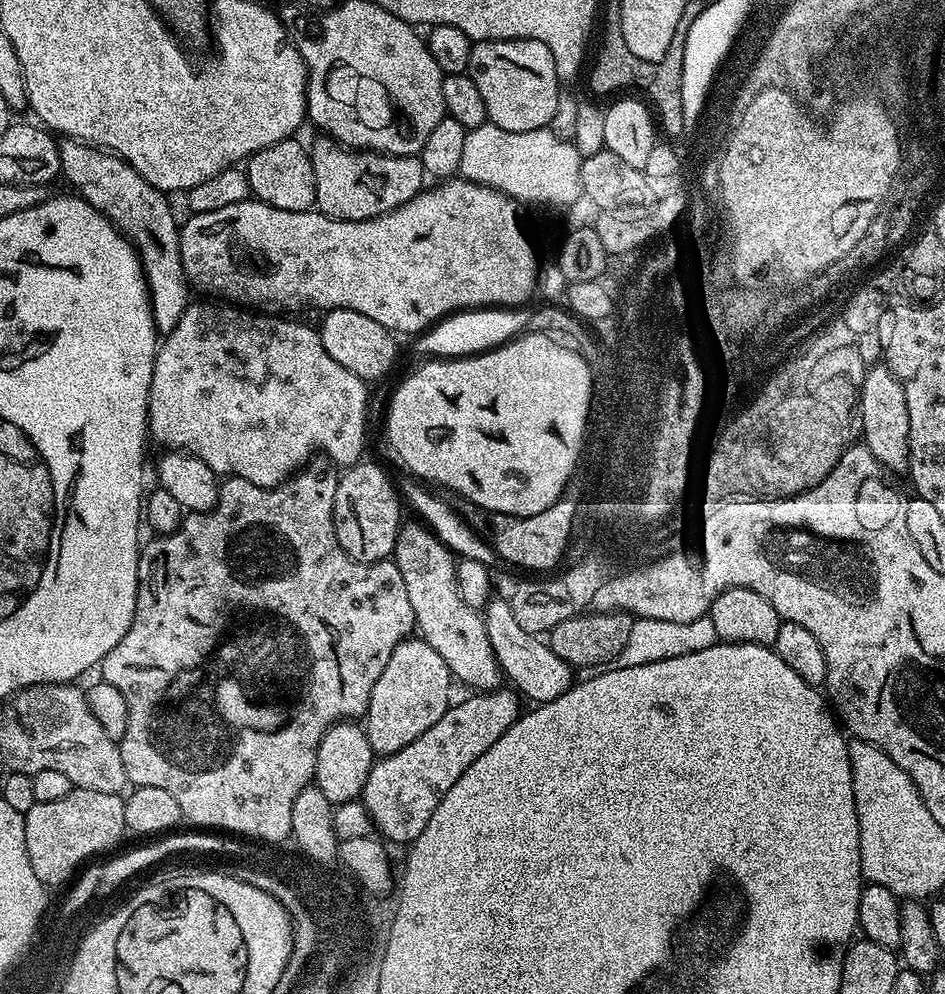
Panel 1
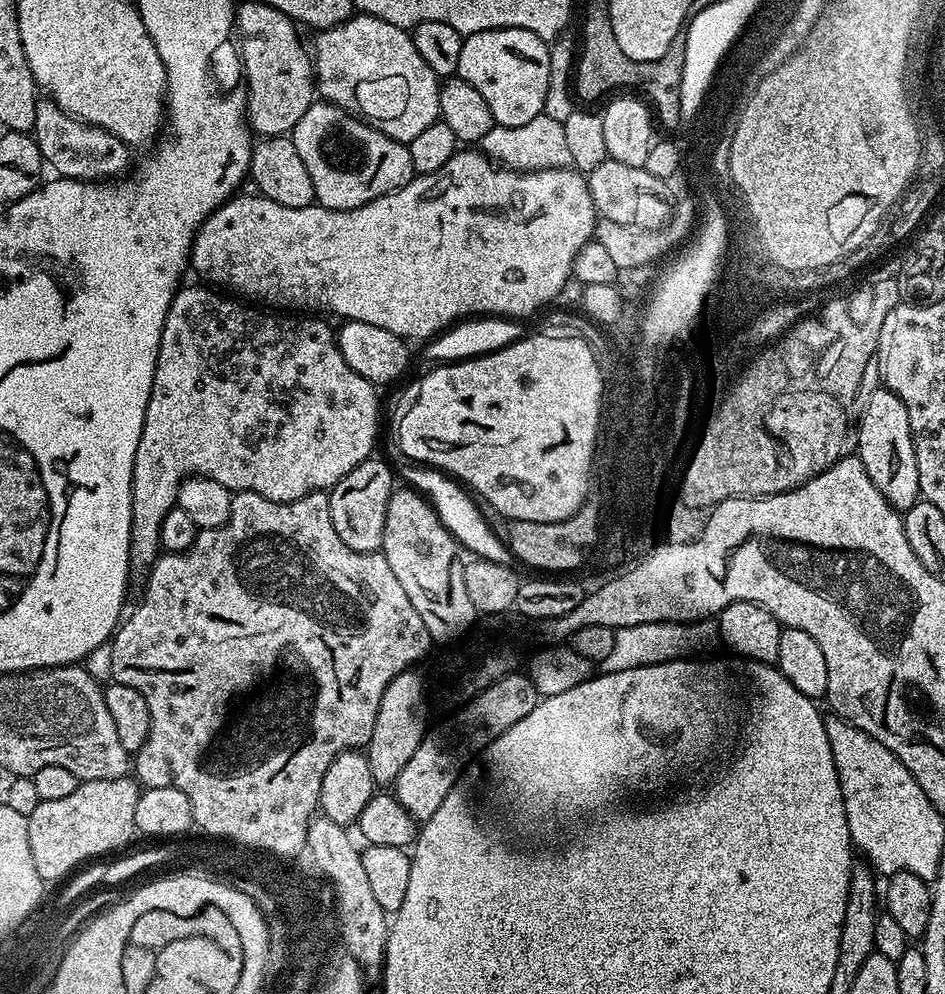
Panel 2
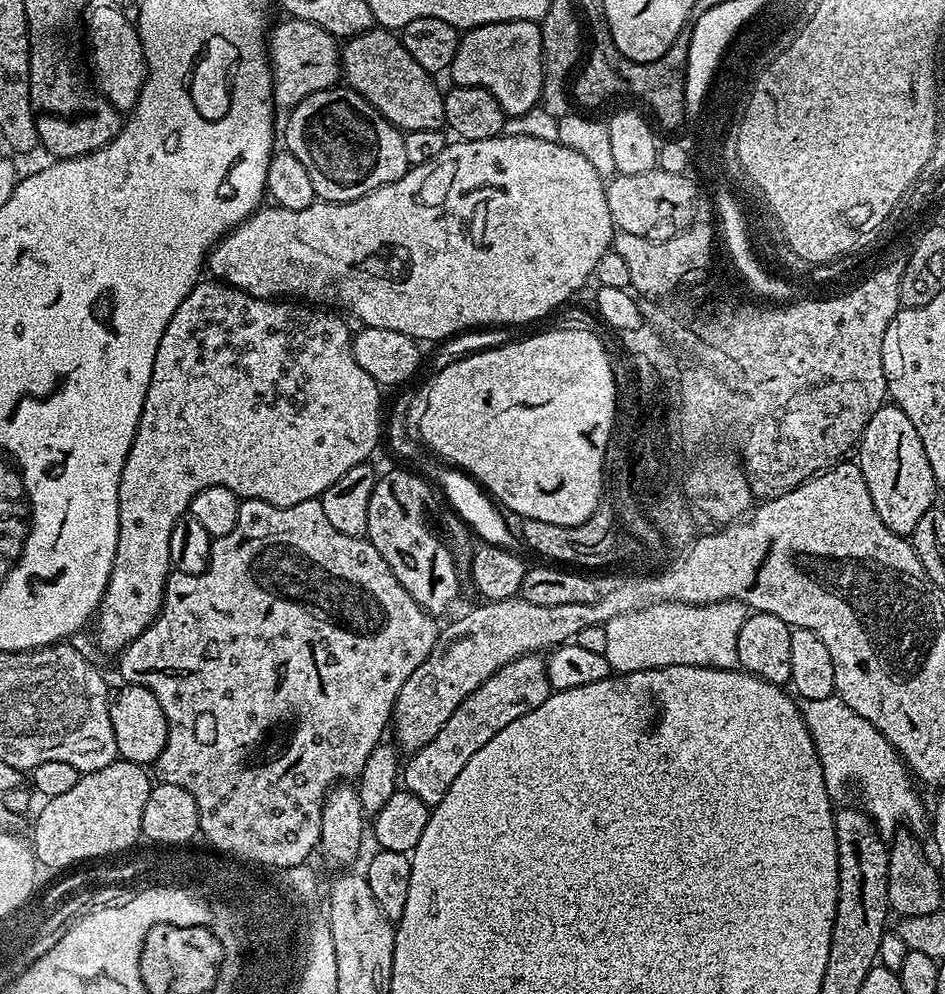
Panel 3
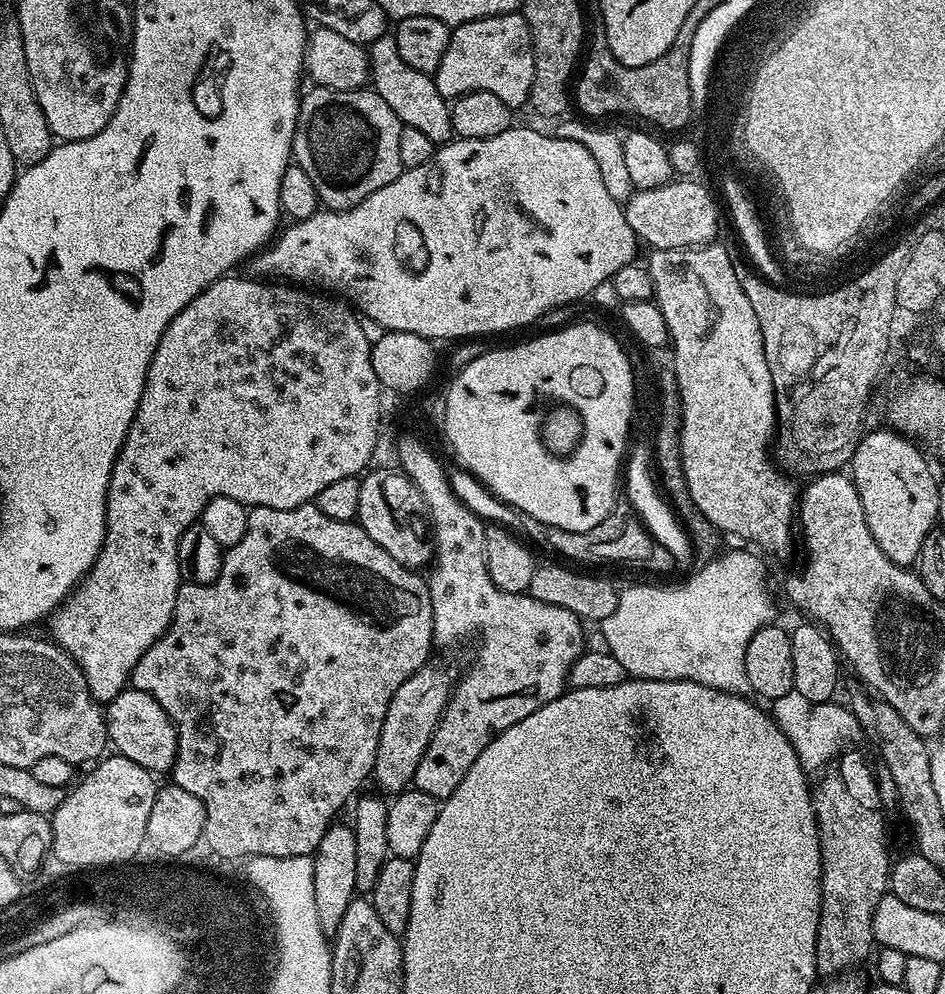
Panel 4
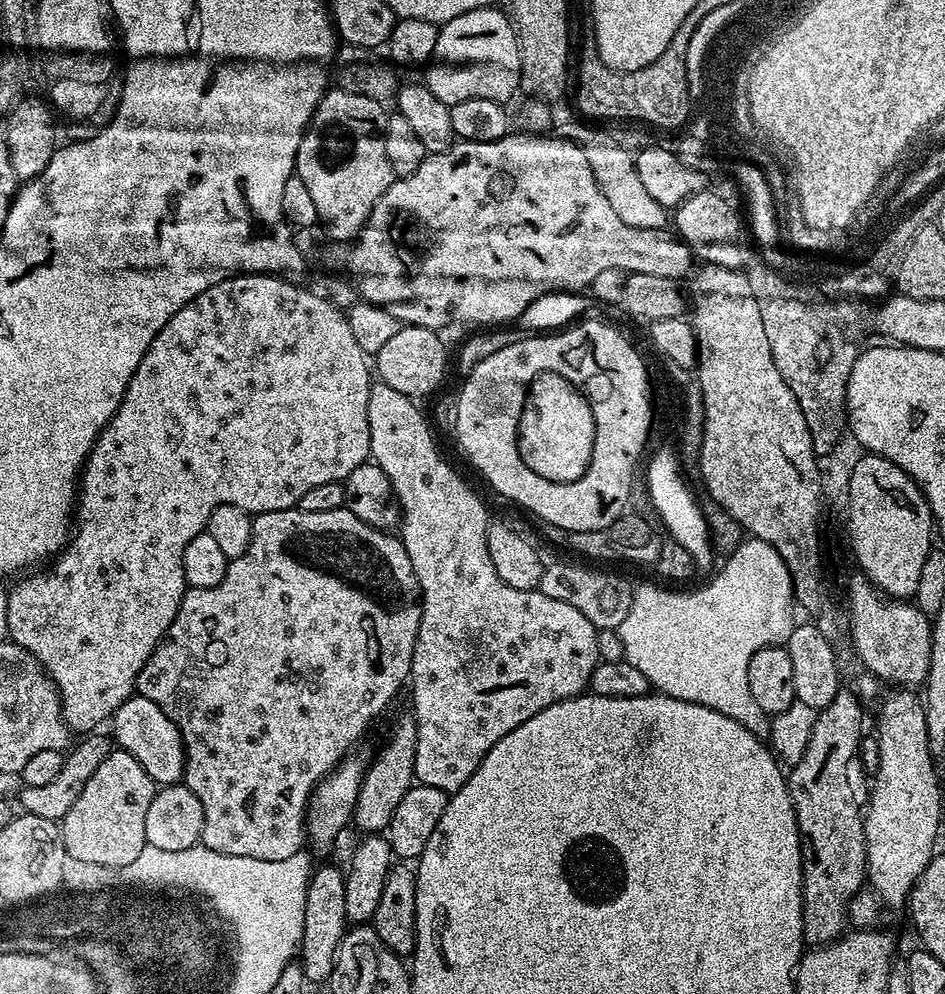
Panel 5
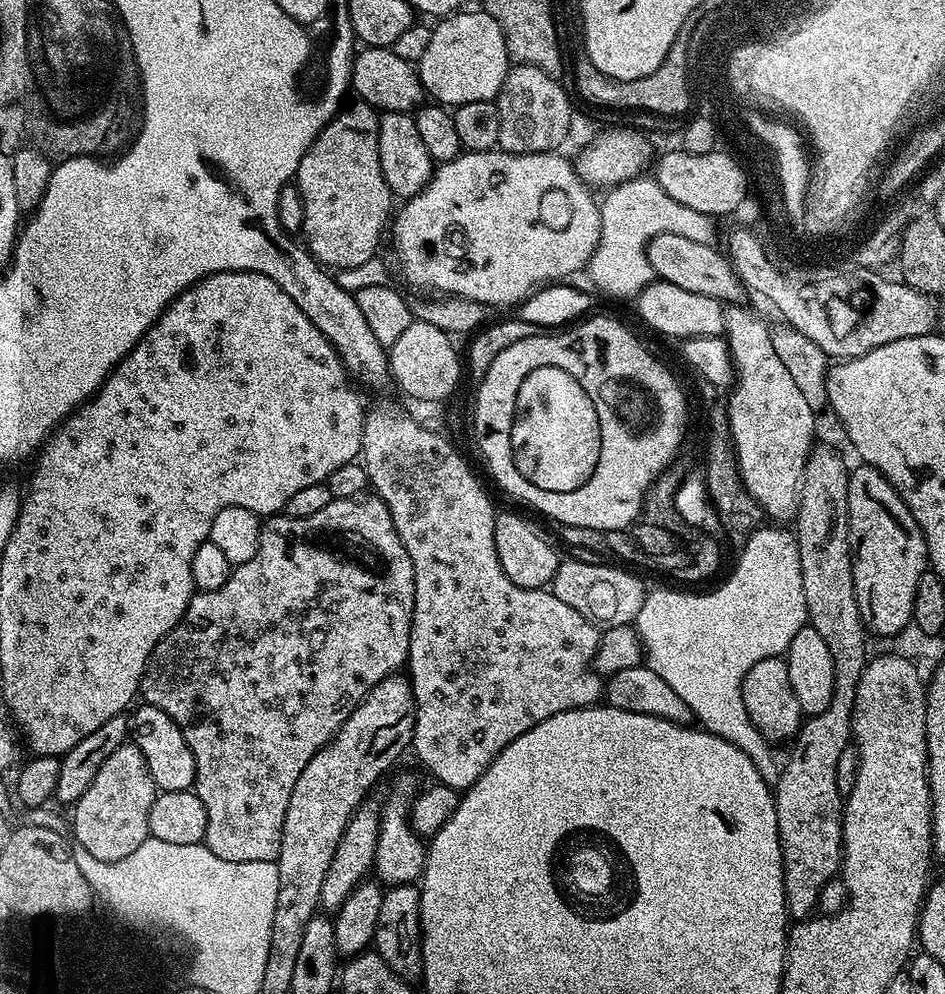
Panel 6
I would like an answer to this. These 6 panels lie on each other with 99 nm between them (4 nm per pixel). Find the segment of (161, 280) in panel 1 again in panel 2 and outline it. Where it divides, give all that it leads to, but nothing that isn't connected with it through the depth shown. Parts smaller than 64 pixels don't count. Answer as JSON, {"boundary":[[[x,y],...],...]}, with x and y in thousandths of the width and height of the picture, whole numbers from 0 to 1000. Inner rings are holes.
{"boundary":[[[54,99],[39,100],[33,136],[37,140],[48,166],[54,172],[56,169],[59,172],[56,174],[60,178],[69,181],[114,183],[120,179],[130,178],[137,172],[137,146],[130,145],[124,137],[117,137],[112,131],[101,129],[90,121],[70,115]]]}

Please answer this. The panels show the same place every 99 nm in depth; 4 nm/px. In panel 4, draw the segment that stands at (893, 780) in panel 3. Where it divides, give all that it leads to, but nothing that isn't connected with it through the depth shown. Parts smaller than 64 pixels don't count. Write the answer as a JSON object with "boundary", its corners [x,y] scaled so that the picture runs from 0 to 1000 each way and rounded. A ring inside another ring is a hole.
{"boundary":[[[841,693],[818,703],[815,718],[844,759],[846,769],[856,779],[872,772],[880,763],[888,762],[895,754],[910,746],[912,737],[907,723],[898,713],[886,705],[859,706]]]}

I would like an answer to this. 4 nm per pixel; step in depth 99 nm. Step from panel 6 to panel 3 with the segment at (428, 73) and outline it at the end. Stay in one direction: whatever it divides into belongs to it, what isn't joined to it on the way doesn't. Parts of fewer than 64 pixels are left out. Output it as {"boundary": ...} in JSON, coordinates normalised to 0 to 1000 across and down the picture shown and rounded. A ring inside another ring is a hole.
{"boundary":[[[541,20],[494,29],[487,37],[485,54],[480,54],[480,62],[476,69],[477,76],[479,86],[513,89],[517,92],[530,105],[534,118],[557,115],[570,106],[571,92],[576,86],[576,51],[570,23],[565,20]]]}

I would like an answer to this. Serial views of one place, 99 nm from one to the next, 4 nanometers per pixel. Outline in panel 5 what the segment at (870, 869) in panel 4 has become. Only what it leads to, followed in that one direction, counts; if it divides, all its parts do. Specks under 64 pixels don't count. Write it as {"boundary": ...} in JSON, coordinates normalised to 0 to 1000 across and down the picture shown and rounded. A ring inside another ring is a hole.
{"boundary":[[[890,691],[887,698],[883,698],[883,706],[878,706],[878,710],[867,713],[863,717],[863,725],[860,733],[857,735],[856,746],[853,747],[852,758],[842,770],[836,773],[832,784],[834,786],[834,794],[836,795],[836,803],[840,811],[840,819],[844,827],[844,835],[847,836],[847,854],[851,860],[849,867],[849,924],[851,925],[851,948],[855,952],[867,952],[869,950],[879,950],[894,941],[895,935],[898,933],[897,928],[897,909],[902,905],[902,901],[908,899],[915,892],[916,882],[919,879],[919,868],[916,867],[916,839],[914,838],[914,822],[912,820],[911,806],[905,805],[902,796],[898,794],[898,784],[895,779],[895,771],[901,765],[907,764],[906,756],[910,753],[910,739],[914,736],[914,712],[915,709],[907,700],[896,691]]]}

